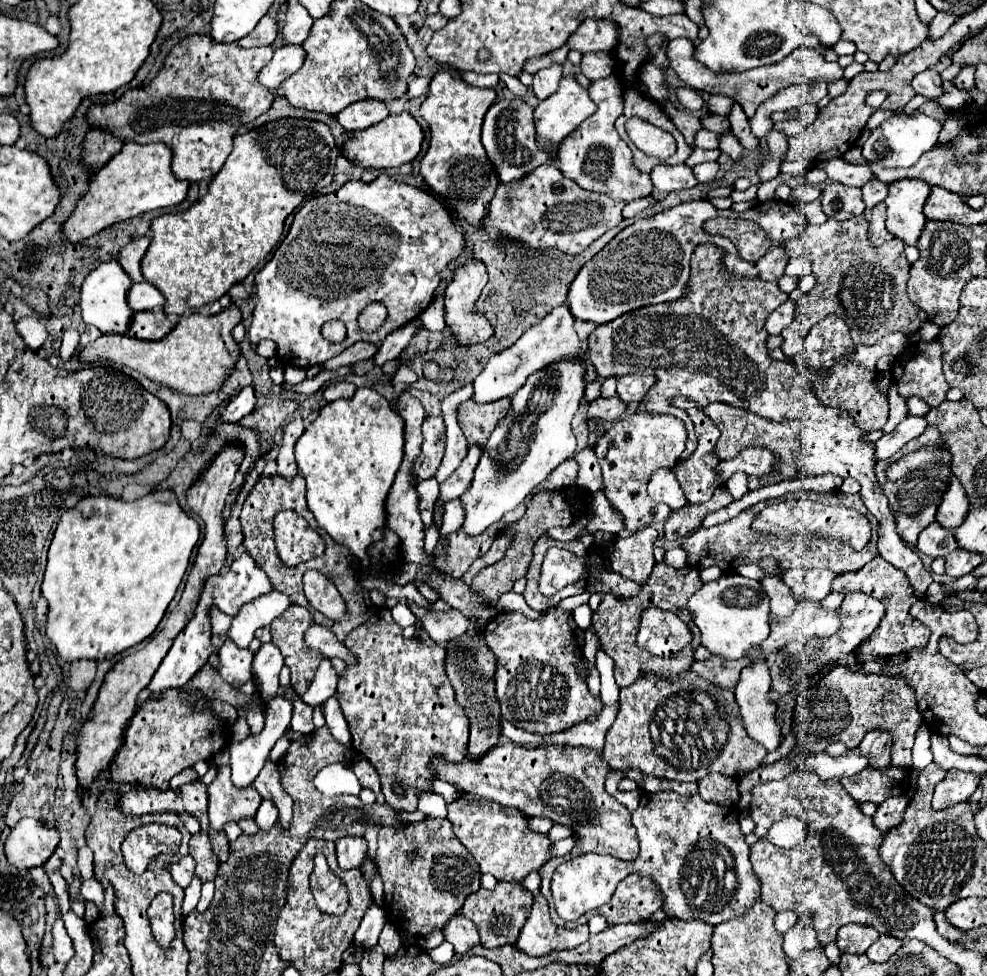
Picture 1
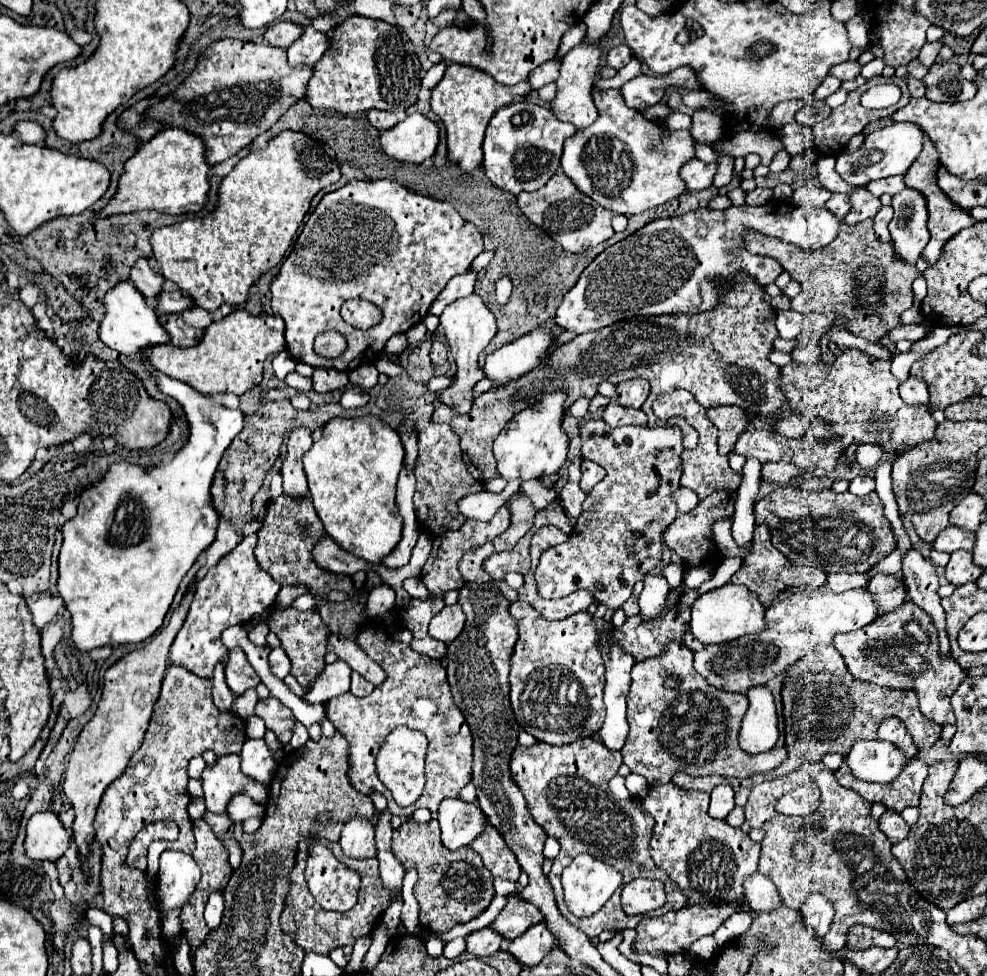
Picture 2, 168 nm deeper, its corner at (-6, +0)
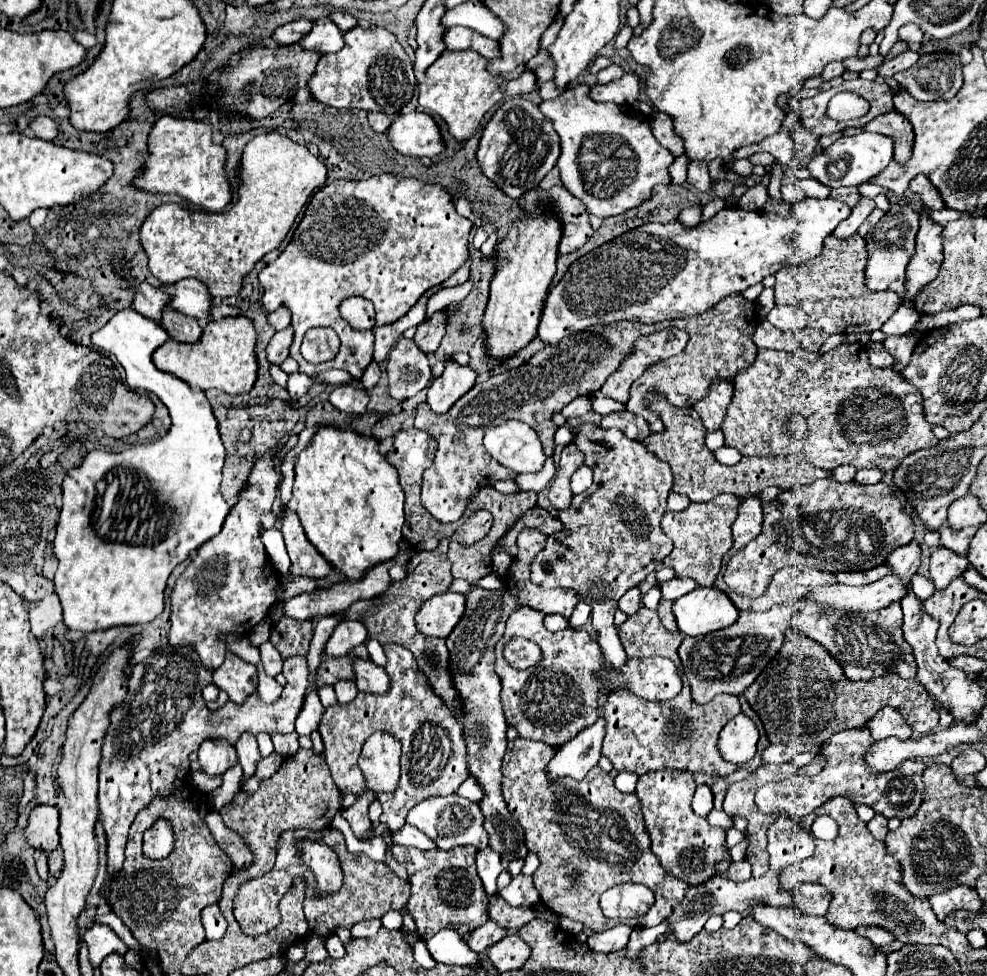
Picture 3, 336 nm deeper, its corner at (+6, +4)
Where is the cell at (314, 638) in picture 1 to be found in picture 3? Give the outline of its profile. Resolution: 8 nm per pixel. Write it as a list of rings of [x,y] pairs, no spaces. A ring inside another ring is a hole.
[[[354,658],[352,668],[354,668],[354,674],[356,674],[356,686],[362,692],[382,694],[390,686],[390,678],[386,676],[384,668],[378,666],[378,664],[374,664],[372,660]]]

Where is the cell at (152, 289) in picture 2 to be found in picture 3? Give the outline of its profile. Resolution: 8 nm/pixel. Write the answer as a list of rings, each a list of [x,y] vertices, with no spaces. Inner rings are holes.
[[[142,282],[134,292],[132,308],[154,322],[160,322],[162,308],[166,306],[166,300],[168,300],[168,294],[164,294],[160,288],[154,288],[148,282]]]

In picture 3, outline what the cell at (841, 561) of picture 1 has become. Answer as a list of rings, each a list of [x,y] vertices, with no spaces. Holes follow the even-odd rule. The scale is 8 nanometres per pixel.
[[[816,480],[814,484],[796,486],[794,490],[780,492],[774,500],[762,502],[764,508],[764,528],[760,536],[749,542],[728,562],[724,573],[724,581],[730,590],[742,596],[760,596],[770,576],[784,566],[812,566],[814,570],[824,572],[854,572],[854,570],[870,570],[874,566],[884,564],[890,550],[904,546],[914,536],[914,524],[910,516],[906,516],[902,502],[894,496],[894,488],[884,482],[864,486],[856,482],[838,484],[834,480]]]

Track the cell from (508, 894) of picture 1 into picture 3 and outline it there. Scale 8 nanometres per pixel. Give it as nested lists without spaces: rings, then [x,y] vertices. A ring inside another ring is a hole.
[[[492,896],[490,898],[490,906],[488,906],[488,916],[490,916],[492,922],[500,924],[508,932],[516,932],[524,924],[528,924],[530,920],[534,920],[536,918],[536,912],[532,912],[532,908],[522,908],[522,906],[516,908],[516,906],[510,906],[500,896]]]

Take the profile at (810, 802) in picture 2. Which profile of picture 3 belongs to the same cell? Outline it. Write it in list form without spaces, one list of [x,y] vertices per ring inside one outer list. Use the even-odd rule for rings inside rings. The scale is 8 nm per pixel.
[[[868,728],[836,732],[822,746],[822,756],[826,758],[826,766],[820,774],[808,776],[804,780],[786,778],[774,786],[770,782],[756,792],[756,806],[764,814],[788,814],[792,818],[802,818],[814,812],[830,796],[846,796],[854,804],[872,806],[876,814],[882,814],[886,818],[898,816],[900,820],[904,820],[906,816],[912,816],[918,810],[918,804],[922,802],[922,768],[926,768],[926,764],[922,760],[906,760],[890,772],[882,772],[882,774],[870,772],[870,768],[862,764],[862,752],[872,742],[874,740]]]

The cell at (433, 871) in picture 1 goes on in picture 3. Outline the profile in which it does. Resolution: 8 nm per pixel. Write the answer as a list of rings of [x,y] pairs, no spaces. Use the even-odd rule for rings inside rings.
[[[392,846],[392,858],[396,862],[402,862],[410,874],[410,886],[412,894],[408,898],[408,910],[416,922],[418,934],[422,934],[424,940],[434,936],[442,928],[454,928],[460,936],[470,934],[474,928],[482,926],[488,920],[488,894],[484,892],[482,880],[476,872],[476,854],[478,850],[474,846],[458,846],[454,850],[442,852],[442,850],[418,850],[408,846]]]

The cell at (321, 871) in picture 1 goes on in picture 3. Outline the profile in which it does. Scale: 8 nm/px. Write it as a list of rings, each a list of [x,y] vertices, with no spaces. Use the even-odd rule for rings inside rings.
[[[308,838],[298,840],[296,848],[300,852],[302,864],[314,874],[318,896],[324,898],[342,888],[344,876],[342,876],[340,860],[334,854],[334,850],[330,850],[326,844],[320,844],[320,842],[314,842]]]

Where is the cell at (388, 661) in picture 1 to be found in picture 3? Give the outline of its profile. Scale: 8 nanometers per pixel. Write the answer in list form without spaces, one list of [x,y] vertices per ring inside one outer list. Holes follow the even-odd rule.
[[[386,644],[384,646],[384,654],[388,658],[386,662],[386,674],[390,676],[390,690],[386,694],[370,694],[370,692],[358,692],[358,696],[344,704],[344,706],[330,706],[326,708],[320,728],[318,732],[322,734],[322,742],[326,748],[326,764],[330,768],[332,780],[334,784],[340,788],[342,794],[362,794],[366,784],[364,784],[364,776],[362,772],[358,772],[358,754],[362,750],[362,744],[366,742],[366,738],[372,732],[384,730],[394,734],[400,742],[402,742],[402,774],[400,774],[400,784],[396,788],[396,792],[392,794],[378,794],[378,800],[384,808],[380,822],[388,824],[390,830],[398,830],[404,824],[406,814],[422,800],[426,800],[428,796],[448,796],[454,794],[456,788],[468,778],[468,768],[466,768],[466,744],[462,740],[462,728],[454,716],[454,712],[446,706],[446,702],[434,692],[434,688],[430,686],[428,678],[420,672],[416,658],[410,650],[406,650],[404,646],[398,644]]]

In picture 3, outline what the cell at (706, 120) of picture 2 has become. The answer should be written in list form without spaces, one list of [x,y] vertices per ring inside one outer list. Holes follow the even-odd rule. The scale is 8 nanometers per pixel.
[[[654,112],[652,118],[650,118],[650,126],[652,126],[656,140],[664,148],[670,148],[670,152],[674,152],[674,156],[684,154],[684,138],[676,134],[674,120],[670,116],[666,116],[662,112]]]

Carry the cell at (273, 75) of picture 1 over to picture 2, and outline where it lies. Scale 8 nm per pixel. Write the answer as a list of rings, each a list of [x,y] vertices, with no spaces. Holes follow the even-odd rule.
[[[312,26],[306,28],[306,32],[288,48],[288,60],[290,64],[310,64],[314,66],[324,52],[330,48],[332,38],[330,34],[318,32]]]

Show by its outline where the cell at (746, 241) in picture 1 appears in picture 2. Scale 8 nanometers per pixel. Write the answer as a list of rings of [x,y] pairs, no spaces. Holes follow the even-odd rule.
[[[864,220],[856,226],[842,224],[838,238],[816,252],[802,252],[792,244],[766,238],[758,232],[746,232],[746,248],[754,254],[776,258],[790,278],[802,284],[802,292],[790,302],[792,310],[806,316],[806,328],[798,336],[798,344],[792,352],[796,362],[818,364],[822,360],[820,340],[838,318],[846,318],[846,330],[854,336],[878,342],[892,328],[900,326],[900,314],[912,306],[910,286],[918,276],[918,270],[916,266],[896,260],[892,244],[878,242],[872,220]],[[824,312],[834,312],[836,318],[830,324],[824,324]]]

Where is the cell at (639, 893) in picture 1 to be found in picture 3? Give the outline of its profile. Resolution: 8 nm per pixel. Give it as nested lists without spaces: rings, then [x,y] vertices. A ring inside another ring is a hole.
[[[516,738],[516,740],[508,742],[508,752],[506,752],[504,762],[502,762],[502,766],[504,766],[502,768],[504,770],[502,772],[504,774],[502,792],[504,792],[504,798],[508,802],[508,808],[526,832],[528,850],[536,850],[540,856],[540,866],[534,872],[534,886],[540,894],[542,904],[560,916],[582,922],[586,928],[590,928],[594,932],[604,932],[616,924],[622,924],[624,920],[610,920],[602,914],[602,908],[598,904],[602,892],[614,884],[642,882],[654,890],[656,904],[644,916],[632,918],[626,924],[632,928],[648,928],[648,926],[660,924],[682,902],[688,886],[682,884],[678,878],[670,876],[666,870],[662,870],[662,866],[658,864],[658,858],[650,852],[650,838],[648,838],[648,832],[644,828],[644,818],[642,818],[636,794],[618,792],[614,788],[612,778],[598,766],[592,768],[586,774],[586,778],[580,782],[574,778],[558,778],[554,782],[548,782],[546,764],[556,756],[556,752],[558,752],[556,746],[526,740],[526,738]],[[554,788],[568,788],[560,802],[556,798]],[[574,870],[580,870],[584,874],[580,884],[576,884],[576,886],[574,886],[572,876],[570,876],[570,874],[574,874]]]

